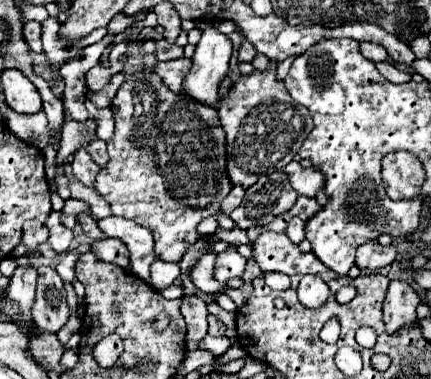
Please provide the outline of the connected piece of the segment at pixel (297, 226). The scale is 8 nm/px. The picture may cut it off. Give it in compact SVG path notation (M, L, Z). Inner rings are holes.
M294 216L294 218L290 220L288 228L286 228L286 234L288 234L288 238L290 238L294 244L302 242L302 240L304 240L304 220L300 220L298 216Z

